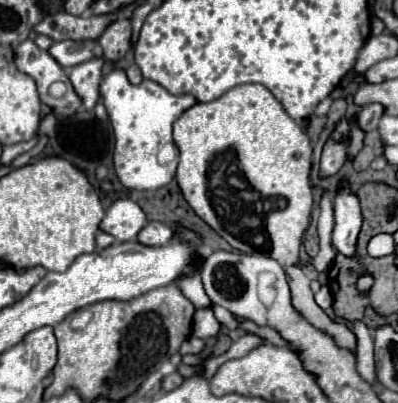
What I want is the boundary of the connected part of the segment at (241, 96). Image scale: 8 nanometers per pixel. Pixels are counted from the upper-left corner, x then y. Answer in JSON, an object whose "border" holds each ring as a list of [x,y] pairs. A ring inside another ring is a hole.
{"border":[[[242,84],[212,102],[196,104],[192,106],[192,110],[186,110],[174,122],[174,142],[180,148],[176,180],[192,210],[232,248],[246,254],[262,252],[282,264],[290,284],[294,310],[302,314],[302,318],[308,320],[312,326],[332,336],[340,348],[356,352],[354,332],[346,324],[330,320],[330,316],[314,302],[310,282],[296,266],[300,256],[300,238],[308,228],[312,212],[312,188],[308,180],[308,172],[312,166],[312,146],[302,126],[298,126],[284,112],[282,104],[272,96],[268,88],[264,88],[262,84]]]}

